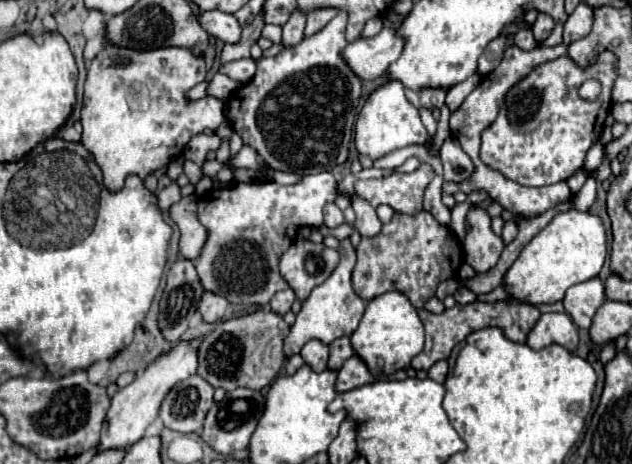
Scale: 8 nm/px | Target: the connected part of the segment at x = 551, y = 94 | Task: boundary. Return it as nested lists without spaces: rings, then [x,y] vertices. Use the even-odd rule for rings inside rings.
[[[609,51],[601,53],[599,61],[587,69],[579,69],[569,57],[539,65],[507,93],[499,117],[483,131],[483,163],[529,187],[567,181],[575,171],[583,169],[587,149],[599,141],[605,117],[611,109],[613,81],[615,55]],[[587,79],[601,83],[601,95],[595,101],[585,101],[577,95],[577,89]]]

